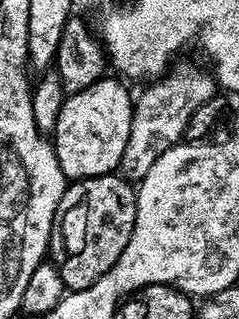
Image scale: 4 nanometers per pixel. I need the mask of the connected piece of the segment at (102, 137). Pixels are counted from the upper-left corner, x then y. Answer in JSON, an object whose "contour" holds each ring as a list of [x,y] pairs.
{"contour":[[[110,78],[100,80],[84,92],[70,93],[64,99],[57,114],[53,143],[59,156],[59,165],[68,181],[116,171],[123,157],[125,142],[129,142],[132,107],[132,93],[127,93],[123,85],[114,84]]]}

